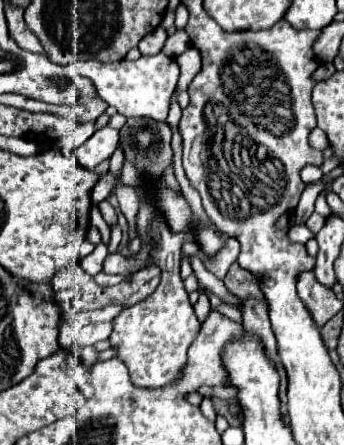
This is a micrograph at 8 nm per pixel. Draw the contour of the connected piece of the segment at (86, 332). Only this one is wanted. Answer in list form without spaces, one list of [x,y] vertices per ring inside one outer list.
[[[103,322],[103,324],[87,324],[81,328],[79,332],[79,338],[77,338],[77,344],[79,346],[93,346],[101,340],[107,340],[111,336],[111,330],[113,330],[113,324],[111,322]]]

